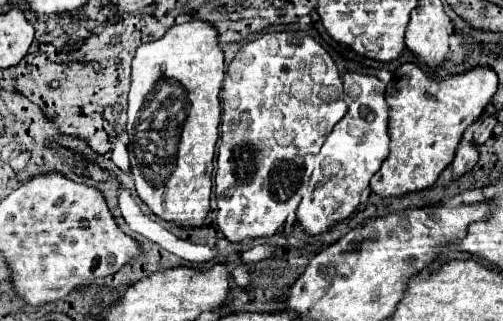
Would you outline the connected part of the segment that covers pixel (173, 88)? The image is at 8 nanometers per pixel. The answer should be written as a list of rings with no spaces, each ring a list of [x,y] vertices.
[[[199,19],[183,25],[173,25],[161,39],[143,43],[133,57],[127,133],[135,189],[155,215],[167,221],[175,221],[183,227],[203,225],[203,219],[209,211],[213,157],[221,121],[219,91],[223,77],[225,53],[219,43],[219,29]]]

